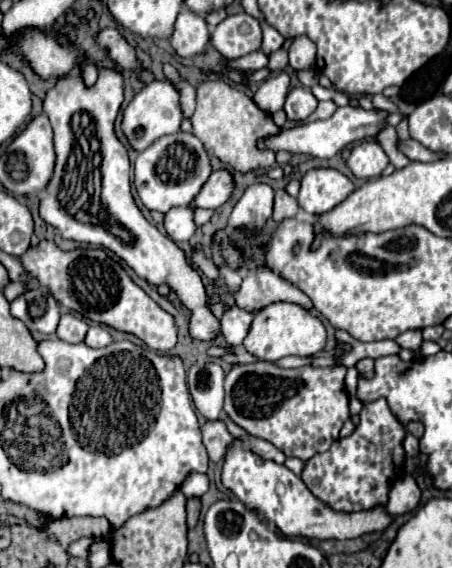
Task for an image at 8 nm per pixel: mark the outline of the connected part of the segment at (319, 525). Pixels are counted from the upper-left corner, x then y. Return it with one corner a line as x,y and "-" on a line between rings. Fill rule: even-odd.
234,441
226,453
226,461
224,461
224,469
222,469
222,483
250,511
264,515
264,519
272,521
286,537
354,539
354,537
360,537
364,533
382,531
392,521
390,515
386,513
386,507
382,507
382,505
378,505
370,511
358,511
358,513
332,511
330,507
320,503
320,499
316,499
308,491
308,487
304,487
304,481
298,475
294,475
284,465
260,459
252,451
246,451
240,441
-
278,483
280,483
280,495
278,495

